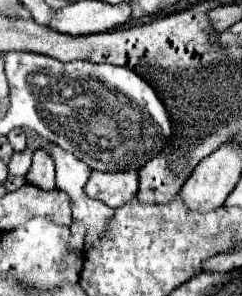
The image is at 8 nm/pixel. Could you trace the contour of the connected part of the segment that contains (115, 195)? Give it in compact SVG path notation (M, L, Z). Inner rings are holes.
M91 171L91 177L85 185L85 193L117 209L125 205L131 197L135 197L137 185L139 185L137 171L121 171L121 173Z

